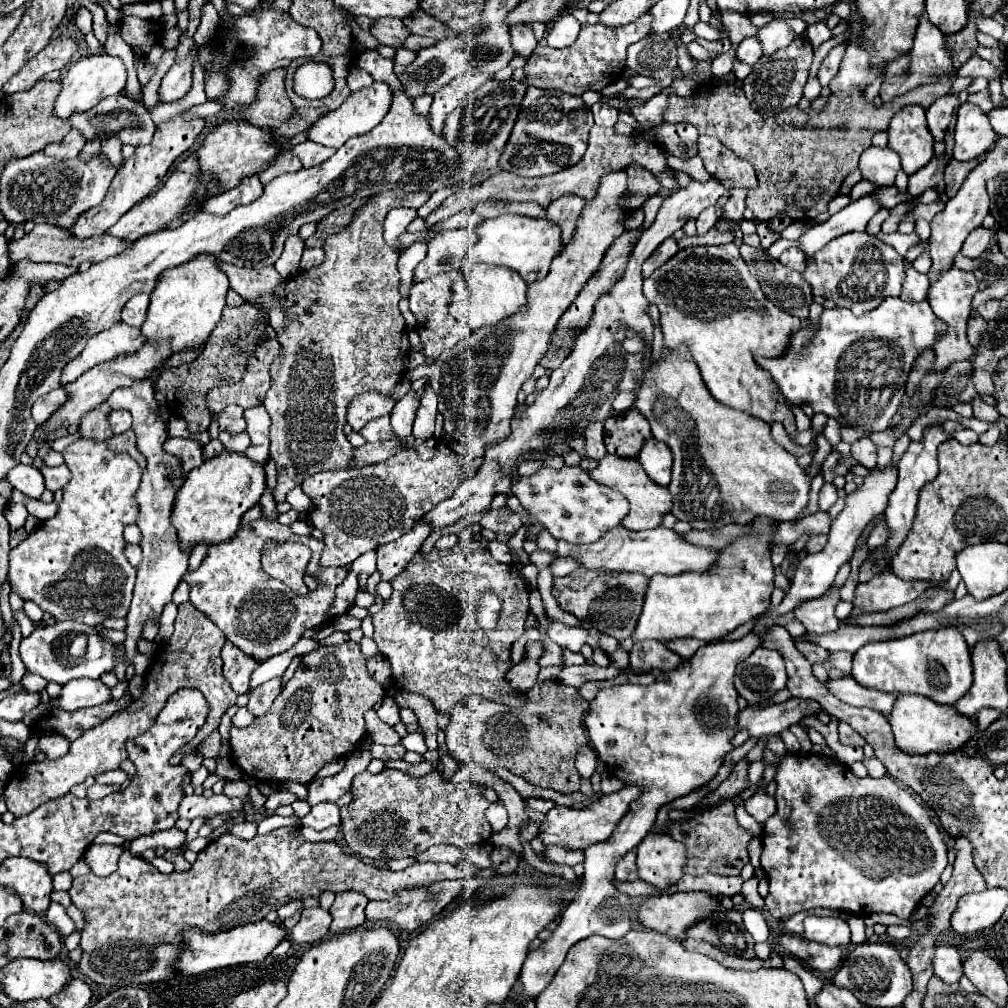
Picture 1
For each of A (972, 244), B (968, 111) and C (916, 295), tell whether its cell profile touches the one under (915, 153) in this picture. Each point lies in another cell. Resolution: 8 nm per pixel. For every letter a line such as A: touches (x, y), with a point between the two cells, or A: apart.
A: apart
B: apart
C: apart

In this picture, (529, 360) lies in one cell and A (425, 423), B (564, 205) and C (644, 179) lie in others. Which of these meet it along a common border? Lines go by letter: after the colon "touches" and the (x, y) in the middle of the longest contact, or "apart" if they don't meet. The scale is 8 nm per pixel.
A: touches (434, 393)
B: touches (576, 222)
C: touches (626, 180)

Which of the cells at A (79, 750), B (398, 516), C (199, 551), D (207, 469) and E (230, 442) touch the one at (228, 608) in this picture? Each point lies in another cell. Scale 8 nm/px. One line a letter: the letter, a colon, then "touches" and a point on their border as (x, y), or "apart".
A: touches (208, 618)
B: touches (328, 566)
C: touches (201, 561)
D: touches (226, 540)
E: apart

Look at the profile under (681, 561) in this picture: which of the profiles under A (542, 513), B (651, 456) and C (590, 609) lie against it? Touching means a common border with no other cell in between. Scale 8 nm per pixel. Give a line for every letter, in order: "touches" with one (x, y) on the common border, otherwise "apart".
A: touches (588, 543)
B: apart
C: touches (614, 572)

